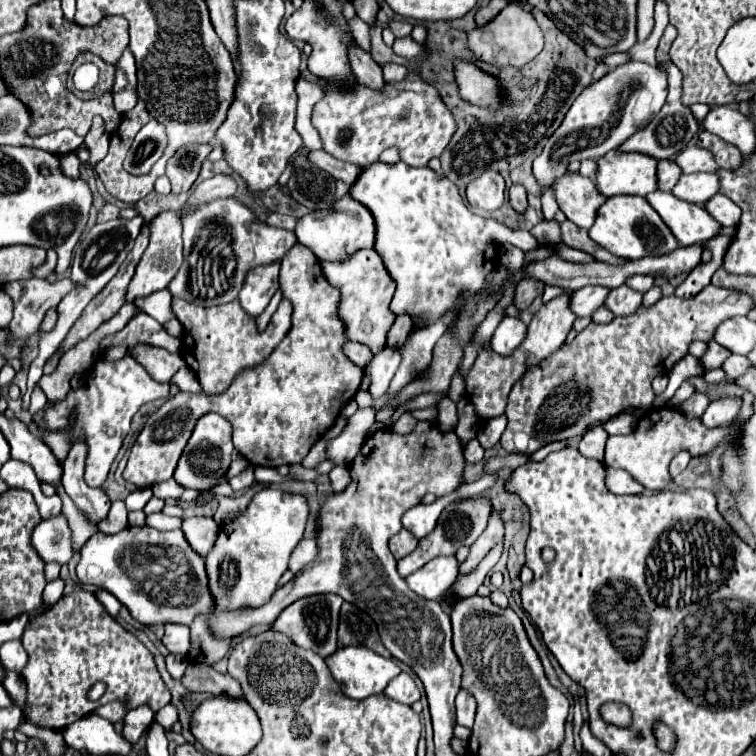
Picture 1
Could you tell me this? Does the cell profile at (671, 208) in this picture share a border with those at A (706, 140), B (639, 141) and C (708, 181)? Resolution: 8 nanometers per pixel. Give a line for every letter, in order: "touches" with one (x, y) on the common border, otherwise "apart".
A: apart
B: apart
C: touches (685, 200)

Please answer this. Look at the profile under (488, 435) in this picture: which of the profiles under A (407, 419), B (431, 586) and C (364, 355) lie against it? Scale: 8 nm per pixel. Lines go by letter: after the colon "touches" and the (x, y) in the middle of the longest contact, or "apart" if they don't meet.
A: apart
B: apart
C: apart

